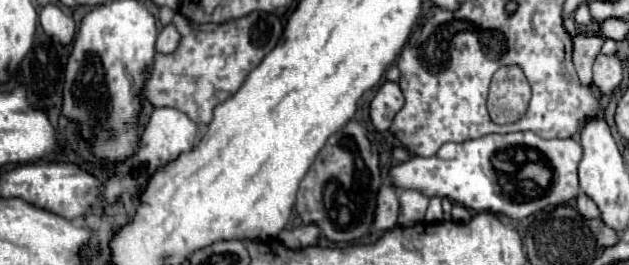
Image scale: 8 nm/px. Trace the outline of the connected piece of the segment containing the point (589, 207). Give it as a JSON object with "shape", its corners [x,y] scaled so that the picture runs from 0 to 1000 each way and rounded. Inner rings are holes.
{"shape":[[[928,725],[919,732],[919,747],[916,747],[916,785],[919,785],[919,800],[922,800],[928,823],[951,823],[951,815],[954,815],[954,792],[948,785],[944,755],[938,755],[935,740],[928,740]]]}

